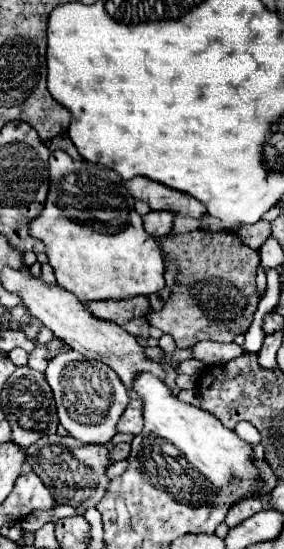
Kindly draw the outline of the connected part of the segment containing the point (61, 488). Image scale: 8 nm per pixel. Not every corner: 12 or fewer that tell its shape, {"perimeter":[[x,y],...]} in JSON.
{"perimeter":[[53,433],[27,447],[55,503],[103,499],[105,445]]}

